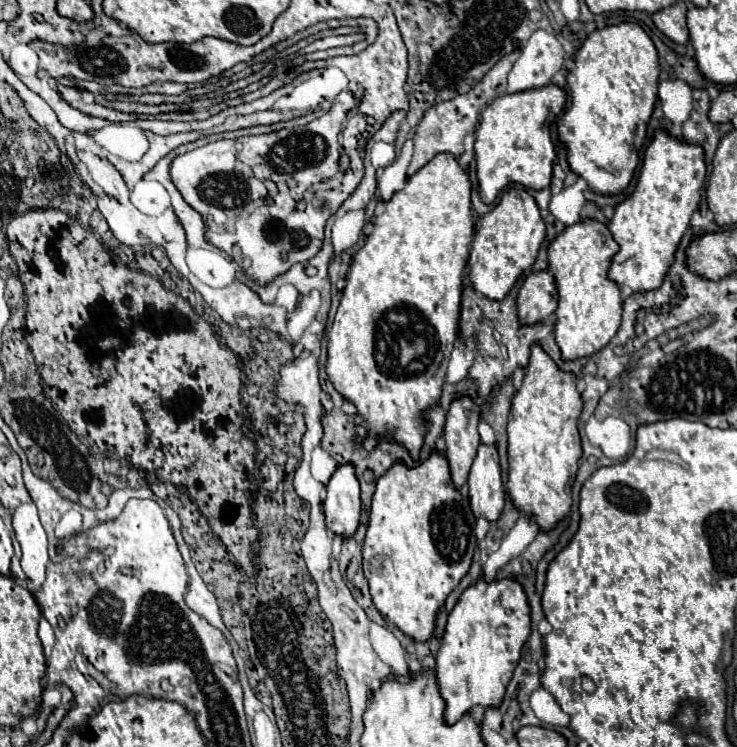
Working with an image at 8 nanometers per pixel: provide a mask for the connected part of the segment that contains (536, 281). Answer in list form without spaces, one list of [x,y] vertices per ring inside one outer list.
[[[550,271],[530,273],[518,293],[518,317],[522,323],[536,323],[550,317],[558,307],[558,287]]]

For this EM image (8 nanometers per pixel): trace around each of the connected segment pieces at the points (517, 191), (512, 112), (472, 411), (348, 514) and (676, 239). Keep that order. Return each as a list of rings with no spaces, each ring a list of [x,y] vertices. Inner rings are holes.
[[[520,187],[506,189],[500,203],[480,219],[480,229],[474,235],[468,257],[468,279],[472,287],[488,299],[504,299],[516,279],[532,269],[544,237],[546,227],[534,197]]]
[[[550,83],[534,91],[502,95],[482,111],[474,151],[480,181],[480,197],[484,203],[492,203],[496,195],[512,183],[530,189],[544,189],[550,185],[552,165],[556,159],[556,145],[552,141],[550,127],[556,115],[564,109],[564,103],[564,89]]]
[[[470,395],[456,397],[446,413],[446,425],[444,425],[446,457],[450,463],[454,485],[458,489],[466,483],[470,465],[480,445],[480,435],[478,435],[480,415],[482,407],[476,405]]]
[[[342,463],[326,485],[324,499],[326,527],[346,537],[352,535],[360,521],[360,483],[354,463]]]
[[[658,129],[644,151],[634,191],[616,205],[614,217],[608,223],[616,243],[620,245],[620,251],[612,257],[608,269],[612,281],[620,287],[626,285],[632,291],[648,291],[662,283],[662,277],[674,261],[674,251],[690,225],[690,217],[700,203],[704,179],[704,149]]]

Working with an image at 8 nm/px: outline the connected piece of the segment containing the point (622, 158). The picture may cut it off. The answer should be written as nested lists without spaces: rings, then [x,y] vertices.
[[[618,23],[596,29],[578,49],[574,57],[574,71],[568,73],[572,105],[558,121],[558,135],[568,145],[570,169],[584,177],[590,189],[614,195],[628,187],[638,165],[638,153],[646,139],[646,125],[658,97],[658,77],[660,65],[656,47],[638,23]]]

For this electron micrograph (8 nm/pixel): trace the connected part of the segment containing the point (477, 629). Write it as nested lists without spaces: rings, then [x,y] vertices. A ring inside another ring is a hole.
[[[512,575],[492,581],[478,577],[478,581],[460,595],[448,615],[446,631],[436,653],[436,677],[440,695],[446,701],[446,723],[456,723],[474,705],[496,707],[502,701],[528,637],[530,605],[518,577]]]

